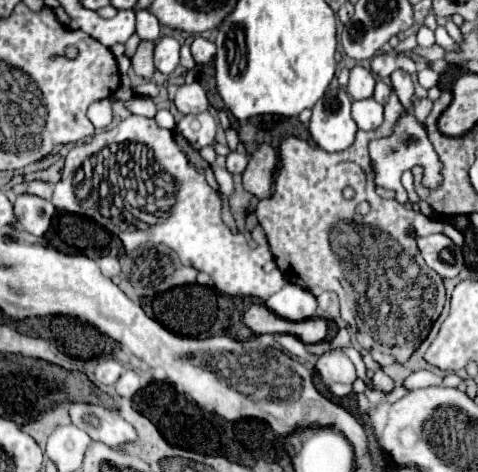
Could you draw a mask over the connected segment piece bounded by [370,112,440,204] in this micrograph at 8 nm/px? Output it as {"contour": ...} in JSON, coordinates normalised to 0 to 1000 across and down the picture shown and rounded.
{"contour":[[[849,237],[828,271],[824,284],[816,292],[799,292],[799,297],[778,297],[774,301],[774,335],[782,339],[782,360],[787,360],[787,394],[799,394],[808,403],[824,403],[828,407],[828,424],[837,432],[854,428],[849,403],[837,390],[837,373],[849,360],[862,360],[866,352],[883,352],[887,364],[887,390],[895,398],[912,398],[912,390],[921,390],[921,339],[912,339],[912,322],[891,288],[891,275],[870,258],[862,237]]]}

